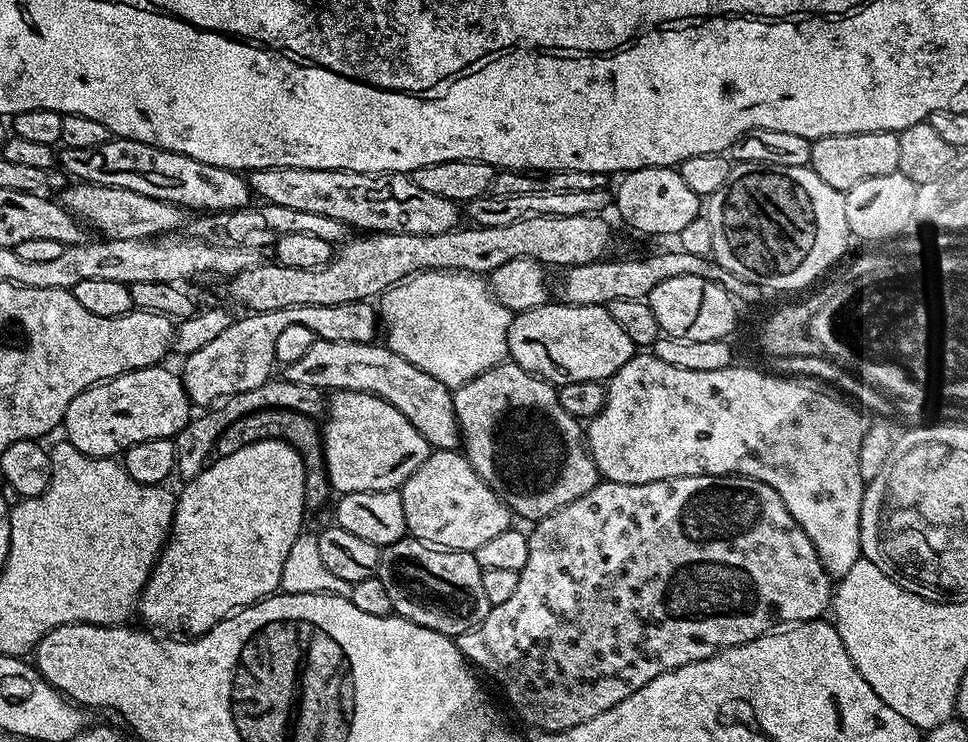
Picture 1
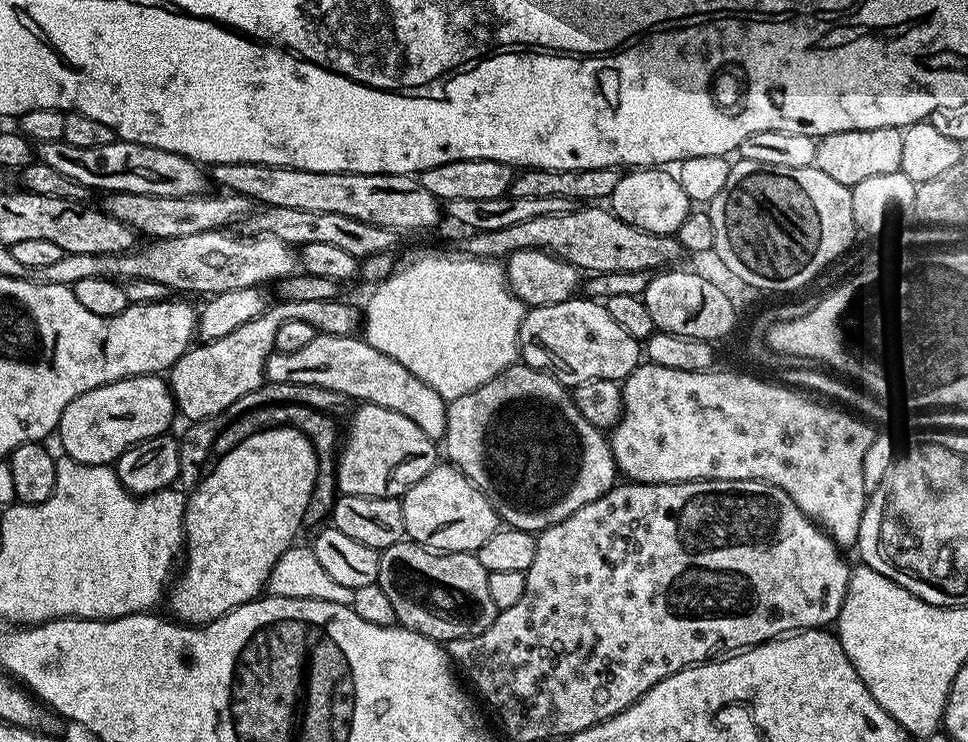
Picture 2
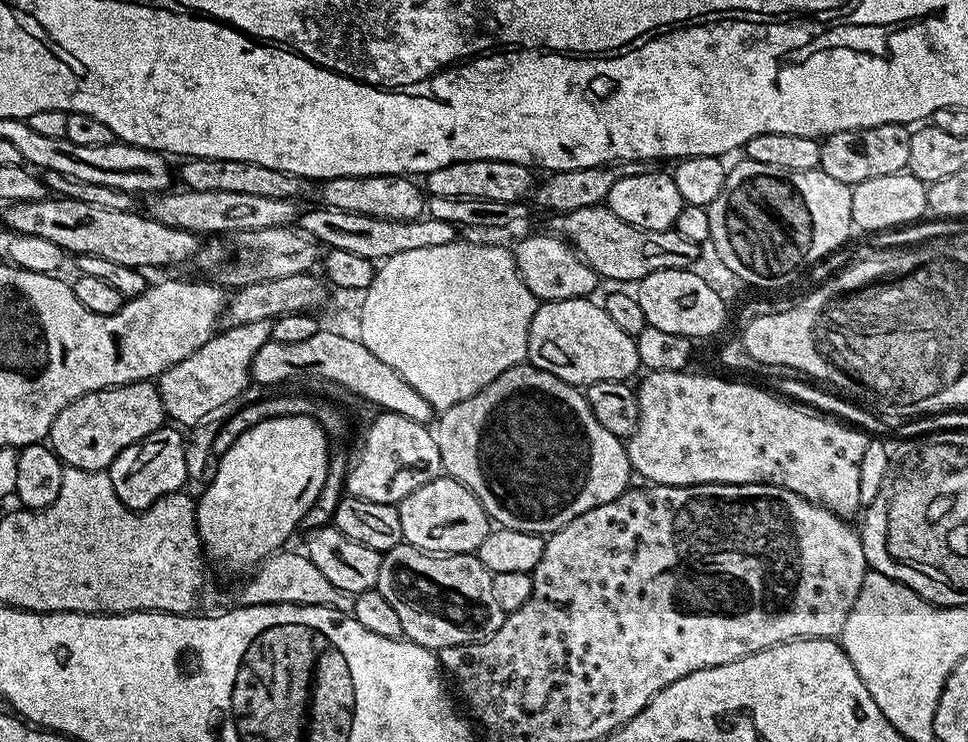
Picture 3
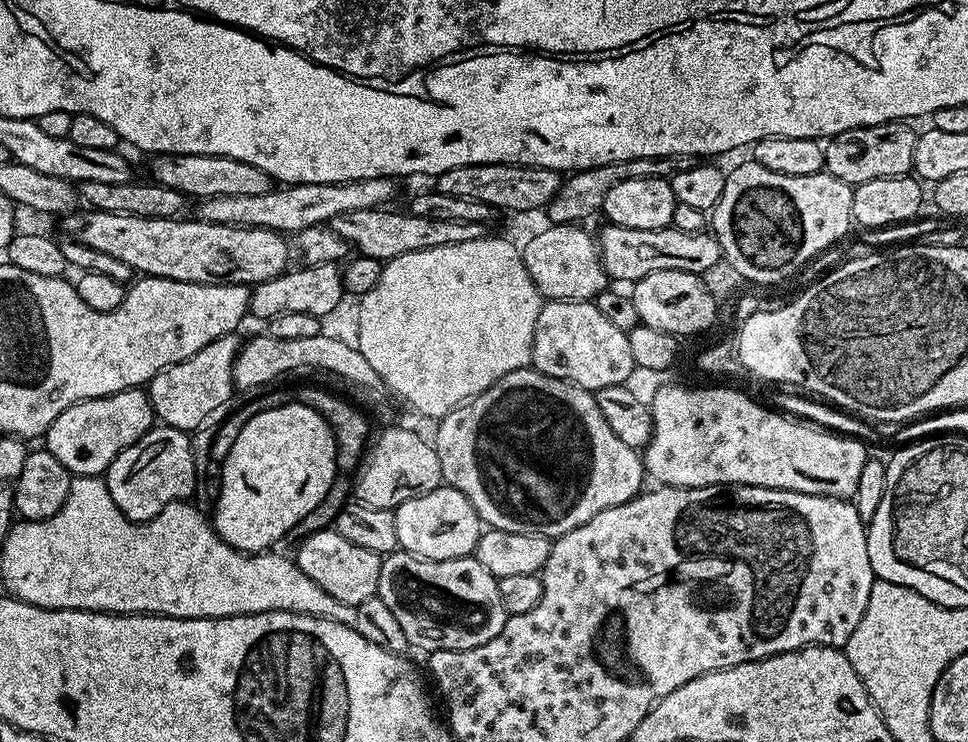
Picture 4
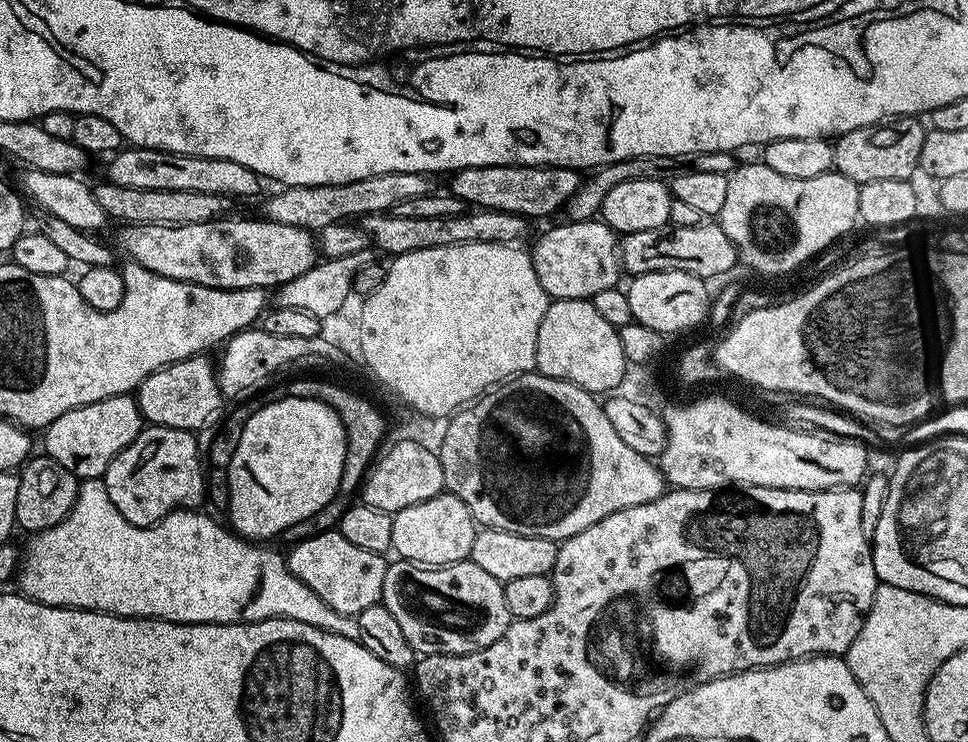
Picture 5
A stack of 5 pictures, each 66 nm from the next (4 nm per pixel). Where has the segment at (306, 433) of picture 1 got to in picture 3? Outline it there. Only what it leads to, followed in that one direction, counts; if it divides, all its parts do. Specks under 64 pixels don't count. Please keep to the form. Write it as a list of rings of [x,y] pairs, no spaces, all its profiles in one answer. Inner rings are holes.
[[[268,394],[261,400],[245,403],[228,421],[225,419],[221,423],[220,429],[213,438],[212,456],[216,458],[224,456],[226,450],[230,450],[230,446],[234,446],[237,438],[242,434],[246,434],[246,430],[250,430],[250,426],[254,426],[263,420],[268,420],[272,416],[309,416],[314,418],[314,422],[318,422],[322,426],[322,430],[328,439],[328,473],[326,474],[326,482],[322,486],[322,491],[318,493],[318,498],[314,498],[314,506],[310,510],[306,510],[304,515],[303,527],[305,529],[308,528],[308,530],[315,530],[317,528],[327,528],[335,521],[338,502],[343,500],[346,495],[348,469],[350,467],[350,456],[348,460],[348,420],[344,417],[347,415],[337,408],[334,403],[312,395],[299,395],[270,396]]]

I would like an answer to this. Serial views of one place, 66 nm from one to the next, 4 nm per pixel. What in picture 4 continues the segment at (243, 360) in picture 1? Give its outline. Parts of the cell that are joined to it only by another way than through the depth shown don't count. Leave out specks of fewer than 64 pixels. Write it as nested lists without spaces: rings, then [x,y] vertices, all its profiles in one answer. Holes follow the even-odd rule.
[[[229,334],[214,338],[214,342],[202,346],[198,354],[190,354],[190,358],[162,369],[148,381],[146,391],[152,415],[161,425],[192,434],[215,413],[218,406],[233,399],[234,362],[242,347],[241,337],[238,337]]]

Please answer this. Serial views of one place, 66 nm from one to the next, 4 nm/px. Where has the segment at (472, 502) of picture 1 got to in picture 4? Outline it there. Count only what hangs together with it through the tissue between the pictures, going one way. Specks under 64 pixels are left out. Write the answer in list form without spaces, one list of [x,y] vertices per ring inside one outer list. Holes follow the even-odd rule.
[[[441,486],[418,498],[403,500],[395,508],[398,545],[403,551],[412,552],[427,560],[449,560],[475,553],[480,540],[482,521],[470,506],[470,498],[457,488]]]

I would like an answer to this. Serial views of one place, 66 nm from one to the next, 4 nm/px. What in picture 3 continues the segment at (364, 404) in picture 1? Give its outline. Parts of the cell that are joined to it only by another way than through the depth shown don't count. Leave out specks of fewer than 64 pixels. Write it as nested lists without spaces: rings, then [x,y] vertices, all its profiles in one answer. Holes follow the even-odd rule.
[[[381,411],[380,417],[368,428],[364,436],[364,449],[360,457],[355,457],[354,463],[348,469],[347,495],[362,498],[366,502],[386,502],[399,506],[402,498],[414,494],[418,486],[426,486],[426,482],[441,475],[440,455],[436,445],[435,435],[425,425],[414,422],[410,418],[402,418],[402,414]]]

